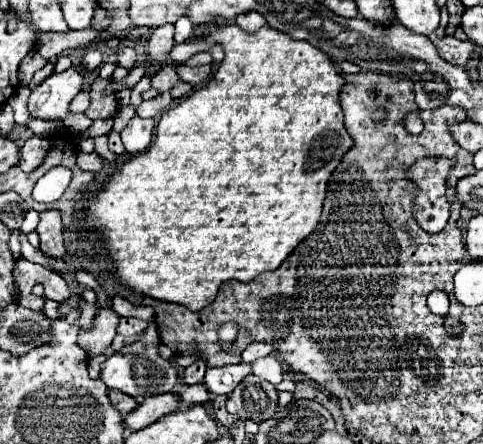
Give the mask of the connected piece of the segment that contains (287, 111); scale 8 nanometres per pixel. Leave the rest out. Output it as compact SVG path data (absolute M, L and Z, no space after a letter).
M226 25L226 27L216 29L208 37L204 37L204 41L190 41L190 43L174 45L174 49L170 51L170 57L174 59L174 63L182 63L190 59L194 53L210 51L214 43L222 43L224 47L224 59L214 79L210 79L206 85L196 89L192 95L180 99L180 103L174 105L172 109L168 109L156 125L156 137L152 145L144 153L128 159L122 165L122 171L120 173L116 171L114 177L104 187L104 191L100 191L88 205L88 213L90 213L88 227L98 229L104 235L104 241L108 243L108 253L116 261L118 279L142 295L148 295L160 301L178 303L178 305L188 307L190 311L198 311L206 307L208 303L212 303L220 285L226 281L236 279L236 281L248 283L256 275L264 271L274 271L280 267L280 263L294 251L294 247L316 229L320 215L322 215L322 203L326 197L328 179L332 171L338 167L338 163L342 161L344 153L348 153L354 145L344 127L344 113L340 107L340 91L346 83L344 73L340 65L336 65L324 51L316 49L308 41L292 39L290 35L276 31L270 25L264 25L256 33L246 33L236 25Z

